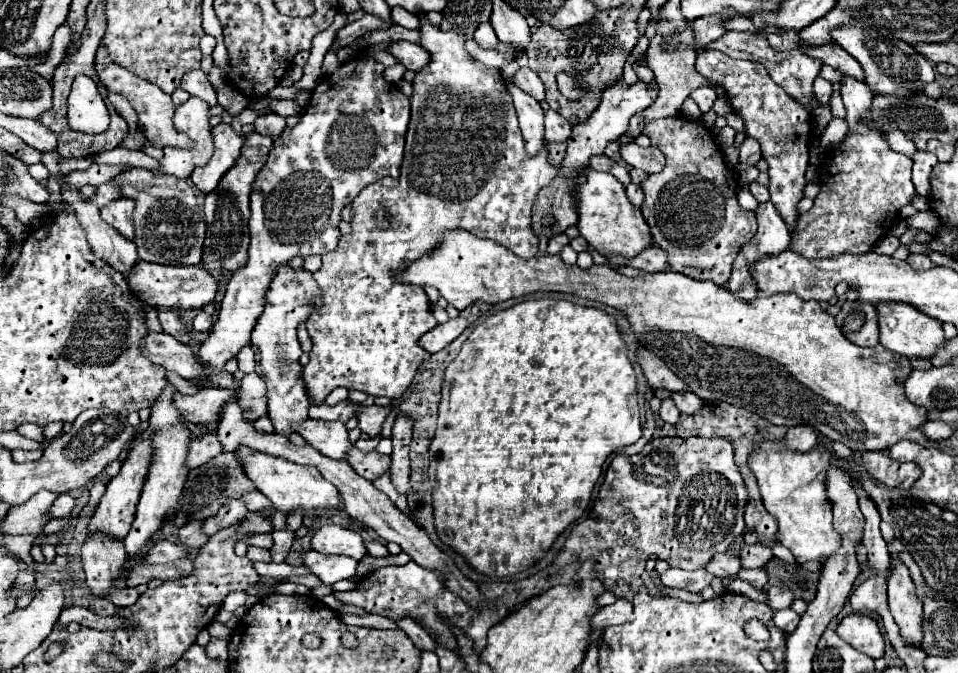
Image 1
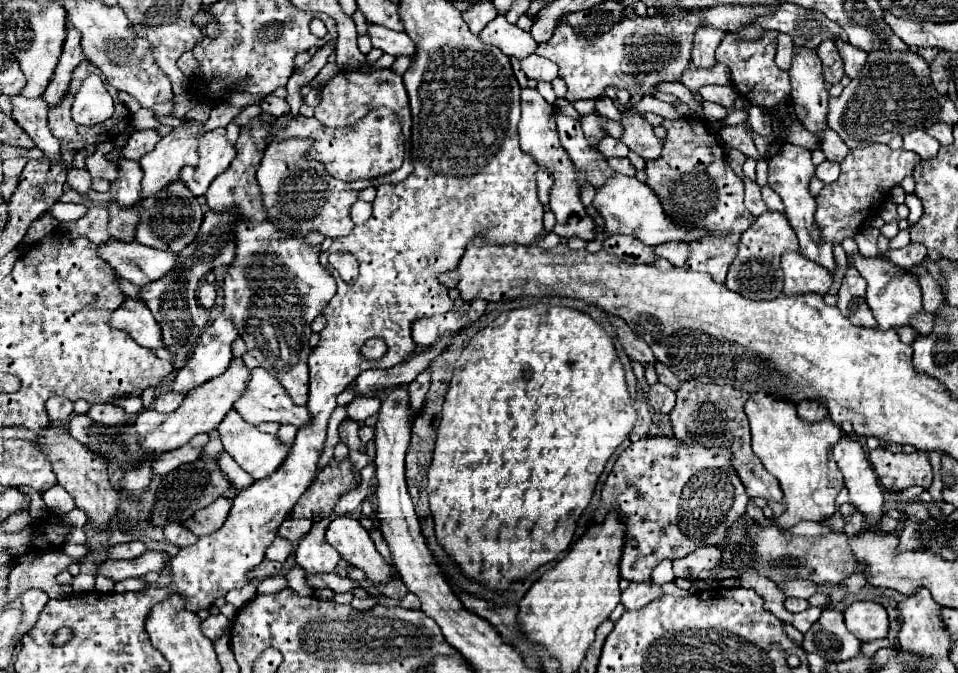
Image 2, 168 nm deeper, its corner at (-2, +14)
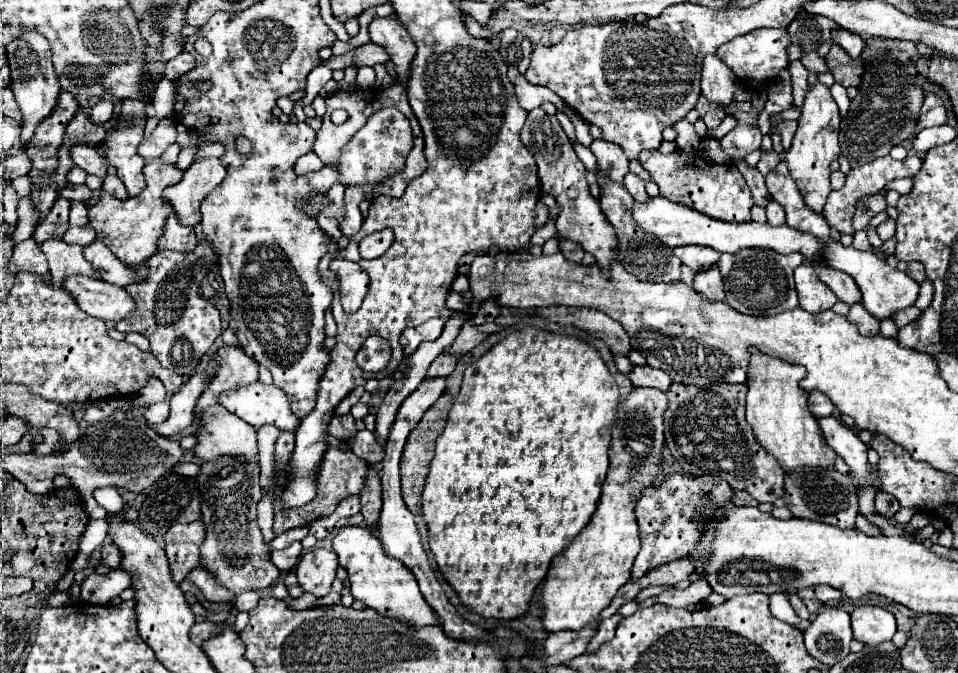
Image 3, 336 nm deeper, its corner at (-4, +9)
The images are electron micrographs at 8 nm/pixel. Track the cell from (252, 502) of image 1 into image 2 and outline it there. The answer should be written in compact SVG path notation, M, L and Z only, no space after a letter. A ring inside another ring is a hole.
M223 452L223 454L219 456L219 466L225 470L225 474L227 474L227 478L231 480L233 488L239 490L239 492L247 490L247 488L255 482L255 478L253 478L251 474L243 472L243 470L235 464L235 460L231 460L231 456L229 456L227 452Z

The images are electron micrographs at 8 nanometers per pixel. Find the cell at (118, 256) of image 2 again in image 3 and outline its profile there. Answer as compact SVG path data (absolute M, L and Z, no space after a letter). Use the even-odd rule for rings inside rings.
M93 241L91 245L87 245L83 249L83 255L85 255L85 259L91 263L91 267L97 271L97 275L103 281L119 285L119 287L127 287L131 283L143 281L145 275L147 275L147 267L145 265L135 267L135 269L125 265L101 241Z

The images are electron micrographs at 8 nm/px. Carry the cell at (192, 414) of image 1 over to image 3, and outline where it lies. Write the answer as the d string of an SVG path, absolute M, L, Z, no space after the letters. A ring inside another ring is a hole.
M161 401L155 405L147 405L143 409L143 417L147 419L147 423L163 423L169 417L169 403Z

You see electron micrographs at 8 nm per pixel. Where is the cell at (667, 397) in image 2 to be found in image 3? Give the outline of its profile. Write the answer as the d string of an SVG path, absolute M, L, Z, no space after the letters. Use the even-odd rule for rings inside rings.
M633 387L633 391L619 401L617 421L611 427L611 463L597 511L571 541L571 545L551 561L543 585L543 605L547 613L543 617L543 625L549 633L583 629L587 623L597 619L597 615L611 603L619 587L631 579L631 565L641 547L635 521L635 503L637 497L643 495L643 489L655 485L663 475L661 449L665 443L665 409L665 393L651 387Z

